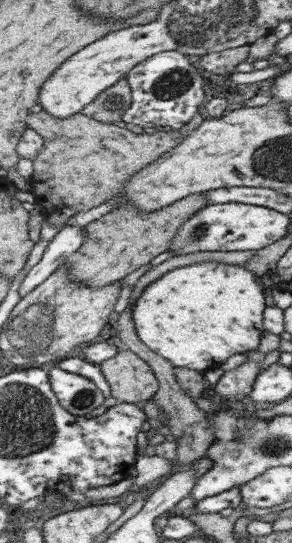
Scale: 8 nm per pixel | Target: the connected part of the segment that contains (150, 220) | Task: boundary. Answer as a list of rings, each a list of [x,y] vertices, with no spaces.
[[[200,193],[157,212],[139,212],[133,205],[117,206],[85,226],[87,239],[66,260],[71,266],[71,280],[85,282],[91,288],[103,288],[123,280],[141,266],[149,264],[155,256],[167,252],[183,224],[207,205],[206,193]]]

